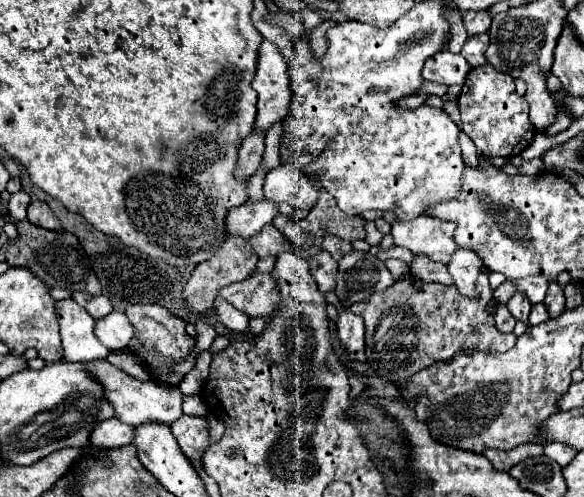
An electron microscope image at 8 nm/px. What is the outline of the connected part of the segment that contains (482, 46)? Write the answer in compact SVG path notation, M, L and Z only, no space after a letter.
M487 34L467 38L465 46L463 46L463 50L461 50L461 56L469 62L471 68L481 66L481 64L487 64L487 58L485 58L485 50L487 50L487 46L489 46L489 36L487 36Z

